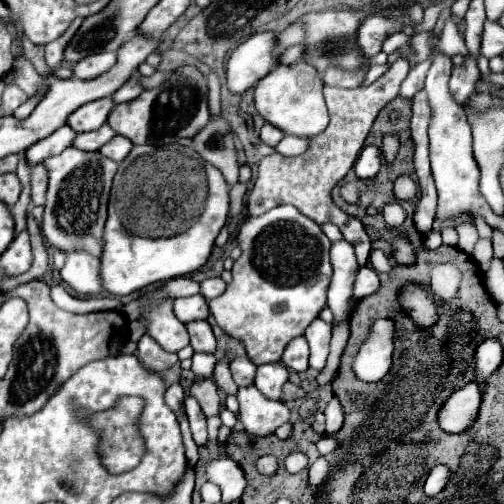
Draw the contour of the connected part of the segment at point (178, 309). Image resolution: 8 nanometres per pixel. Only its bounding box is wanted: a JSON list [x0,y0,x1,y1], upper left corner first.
[174,294,208,324]

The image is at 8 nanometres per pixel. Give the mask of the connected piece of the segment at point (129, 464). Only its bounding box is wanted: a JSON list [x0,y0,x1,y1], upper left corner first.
[88,396,144,472]

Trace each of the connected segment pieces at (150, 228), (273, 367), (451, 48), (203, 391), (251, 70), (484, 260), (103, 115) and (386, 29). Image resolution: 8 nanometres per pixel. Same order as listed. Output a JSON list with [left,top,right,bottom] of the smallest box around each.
[[100,144,230,296],[256,364,288,400],[436,20,466,56],[190,378,220,416],[226,34,278,94],[474,238,492,270],[66,98,114,132],[358,14,402,56]]

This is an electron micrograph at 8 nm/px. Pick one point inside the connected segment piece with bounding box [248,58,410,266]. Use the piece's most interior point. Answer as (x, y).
(306, 181)

